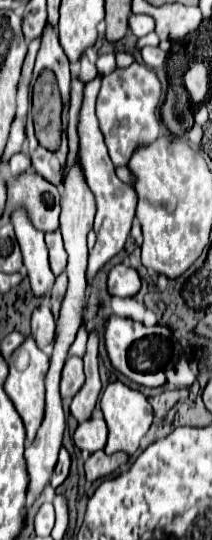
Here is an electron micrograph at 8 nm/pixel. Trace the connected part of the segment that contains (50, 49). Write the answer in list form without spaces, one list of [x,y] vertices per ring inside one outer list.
[[[47,23],[45,29],[43,29],[43,35],[41,35],[41,47],[39,47],[39,53],[37,53],[37,63],[35,63],[35,73],[33,75],[37,77],[41,73],[41,69],[51,69],[57,75],[61,97],[63,97],[63,114],[61,118],[64,131],[68,125],[70,101],[71,74],[69,67],[69,59],[67,59],[67,55],[63,53],[63,49],[59,45],[57,33]]]

